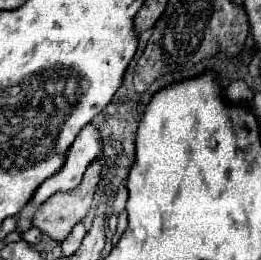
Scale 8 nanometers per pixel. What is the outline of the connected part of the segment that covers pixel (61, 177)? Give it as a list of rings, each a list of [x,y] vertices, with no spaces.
[[[88,124],[76,136],[62,170],[58,174],[54,174],[52,178],[48,178],[36,190],[30,204],[40,206],[42,202],[46,202],[56,192],[74,190],[82,182],[82,176],[84,176],[86,168],[100,156],[100,152],[102,152],[102,136],[100,136],[100,132],[94,124]]]

